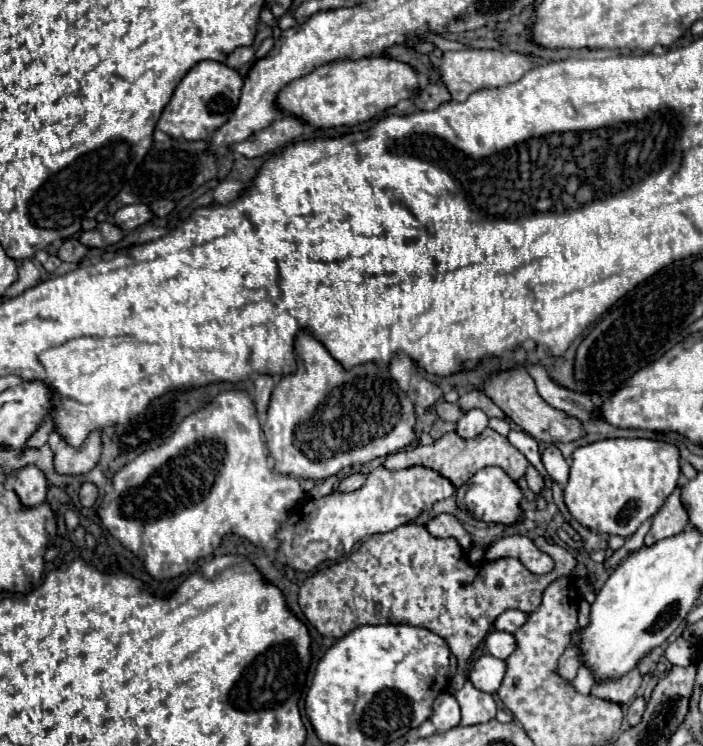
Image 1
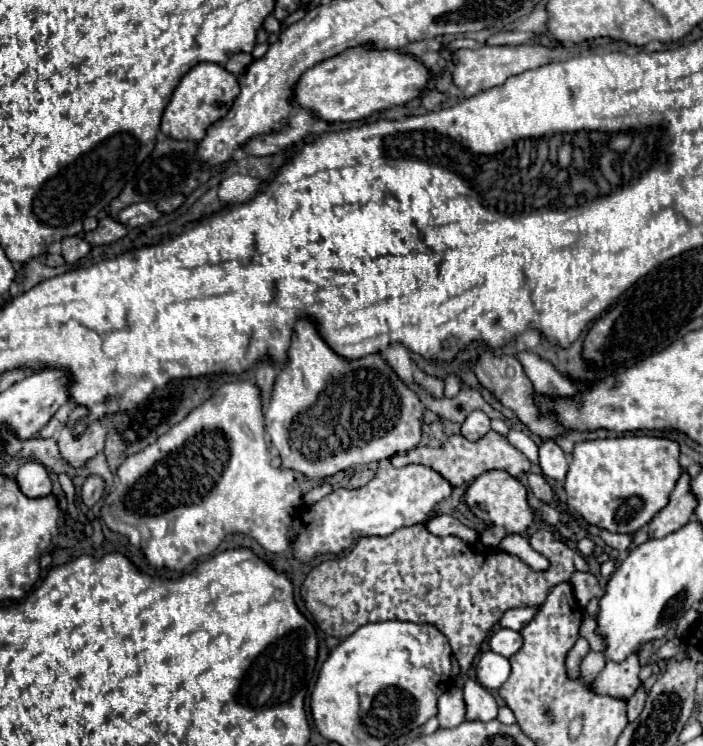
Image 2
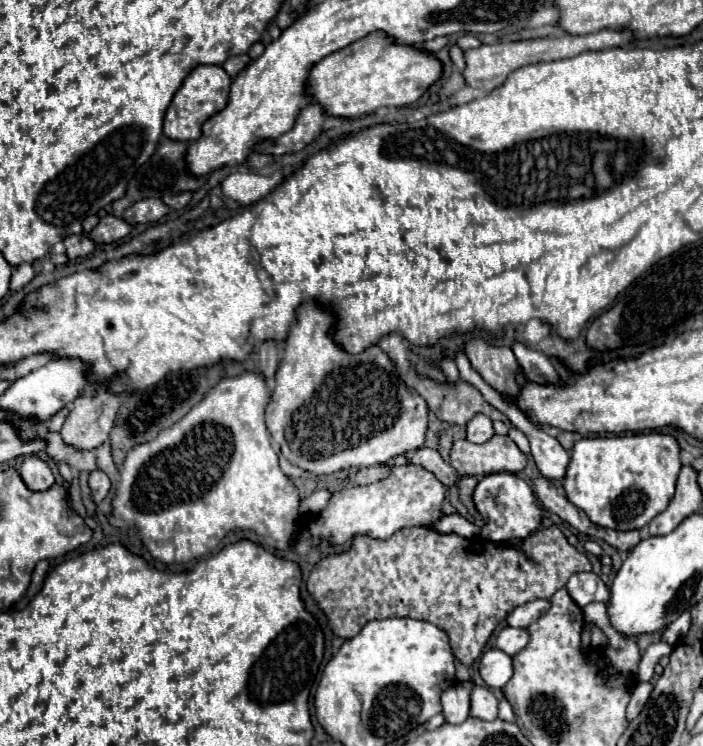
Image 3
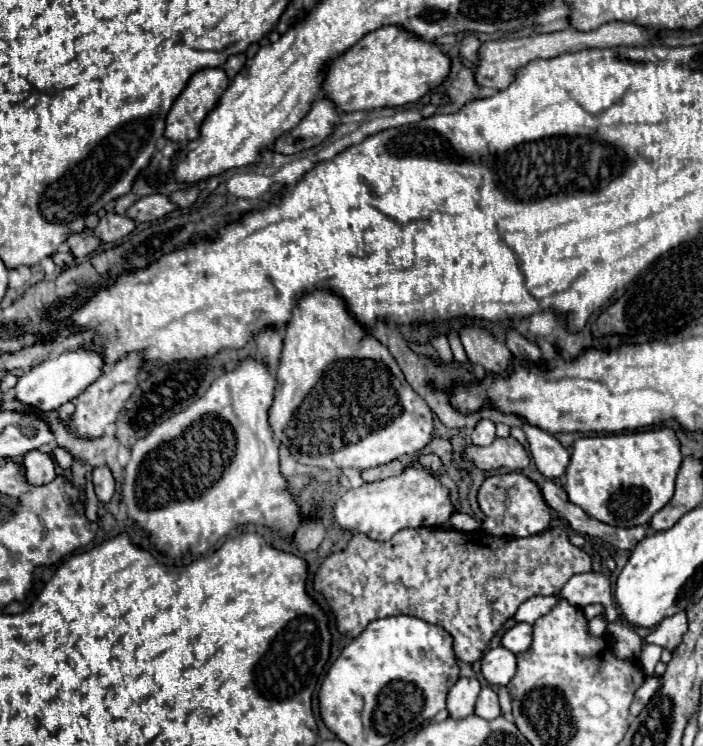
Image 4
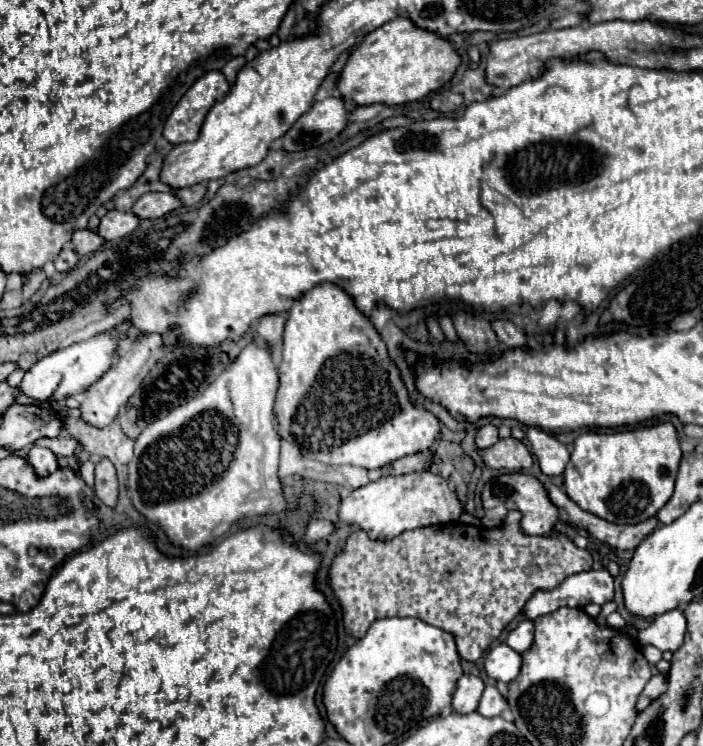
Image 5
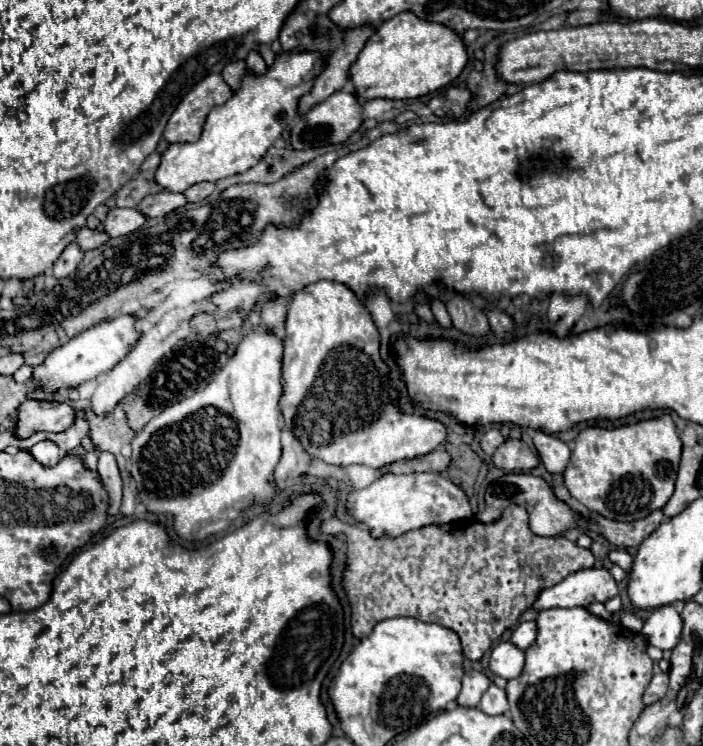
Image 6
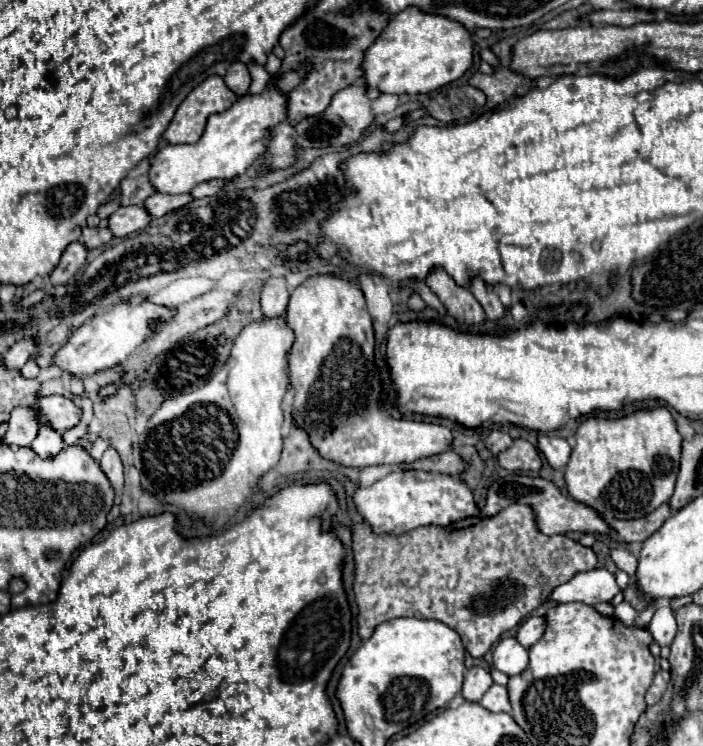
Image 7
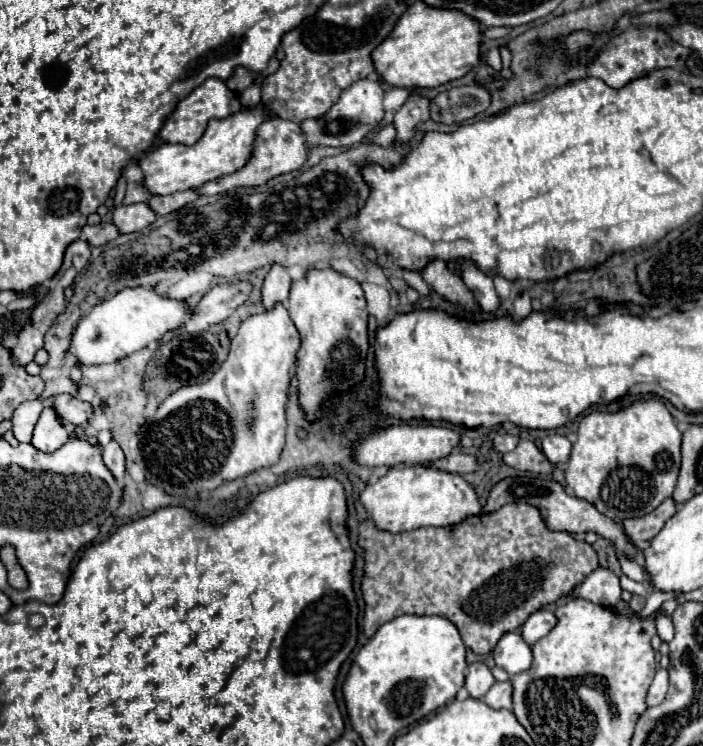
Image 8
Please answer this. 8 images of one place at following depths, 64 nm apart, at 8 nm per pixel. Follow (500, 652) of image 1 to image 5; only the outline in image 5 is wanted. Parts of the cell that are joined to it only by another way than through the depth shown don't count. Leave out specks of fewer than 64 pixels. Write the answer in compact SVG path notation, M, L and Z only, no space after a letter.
M524 620L508 634L506 644L522 654L532 646L532 640L534 640L534 624L530 620Z

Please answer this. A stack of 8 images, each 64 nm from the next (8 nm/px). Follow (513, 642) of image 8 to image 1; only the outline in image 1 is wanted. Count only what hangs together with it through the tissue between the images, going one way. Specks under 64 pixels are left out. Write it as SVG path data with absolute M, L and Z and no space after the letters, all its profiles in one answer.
M482 654L468 672L468 680L474 684L474 688L494 694L504 680L504 660Z

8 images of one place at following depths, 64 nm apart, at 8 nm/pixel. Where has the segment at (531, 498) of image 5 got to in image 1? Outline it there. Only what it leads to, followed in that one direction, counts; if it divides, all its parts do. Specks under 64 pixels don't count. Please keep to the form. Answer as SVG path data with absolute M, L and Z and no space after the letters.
M482 468L476 472L464 486L456 490L456 504L458 508L466 508L476 520L494 522L494 524L514 524L522 518L520 512L522 492L514 480L506 476L502 468Z

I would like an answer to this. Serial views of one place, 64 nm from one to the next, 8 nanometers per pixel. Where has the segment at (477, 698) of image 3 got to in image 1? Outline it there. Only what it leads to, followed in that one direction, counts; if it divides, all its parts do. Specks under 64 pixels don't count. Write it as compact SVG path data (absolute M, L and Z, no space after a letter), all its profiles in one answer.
M468 680L460 690L448 686L448 692L452 692L456 702L460 704L460 710L462 710L460 726L482 724L482 722L488 722L496 716L494 698L490 694L484 694L484 692L472 688L472 684L468 684Z

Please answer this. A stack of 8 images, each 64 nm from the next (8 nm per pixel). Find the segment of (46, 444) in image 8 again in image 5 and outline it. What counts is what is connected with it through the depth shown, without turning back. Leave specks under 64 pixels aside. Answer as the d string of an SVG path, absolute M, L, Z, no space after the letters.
M30 446L26 460L34 468L36 476L40 476L40 478L46 478L46 476L50 476L52 472L58 470L56 454L48 448L42 448L42 446Z

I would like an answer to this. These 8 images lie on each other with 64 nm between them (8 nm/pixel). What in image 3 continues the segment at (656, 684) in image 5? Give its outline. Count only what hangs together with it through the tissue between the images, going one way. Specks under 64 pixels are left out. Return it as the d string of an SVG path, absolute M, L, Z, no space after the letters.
M638 682L638 684L634 686L632 698L630 698L630 704L628 704L628 720L634 720L634 718L640 714L640 710L644 708L644 704L646 704L646 700L648 700L652 688L654 688L654 686L652 686L650 682Z

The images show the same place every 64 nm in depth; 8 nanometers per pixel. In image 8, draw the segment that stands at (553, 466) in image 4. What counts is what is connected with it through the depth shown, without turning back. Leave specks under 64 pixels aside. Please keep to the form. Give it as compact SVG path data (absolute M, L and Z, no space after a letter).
M548 434L544 440L542 440L542 452L544 456L554 464L554 466L564 466L570 458L570 450L572 450L572 444L566 436L560 436L560 434Z

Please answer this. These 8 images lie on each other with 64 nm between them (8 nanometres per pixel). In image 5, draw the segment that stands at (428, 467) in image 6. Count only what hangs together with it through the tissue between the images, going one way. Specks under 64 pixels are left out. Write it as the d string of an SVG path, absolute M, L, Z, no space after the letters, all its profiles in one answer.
M420 452L420 454L412 454L412 456L404 456L400 460L394 460L378 470L370 470L368 478L370 480L378 480L382 476L400 476L400 474L410 474L410 472L420 472L426 470L428 464L432 462L432 454L430 452Z

